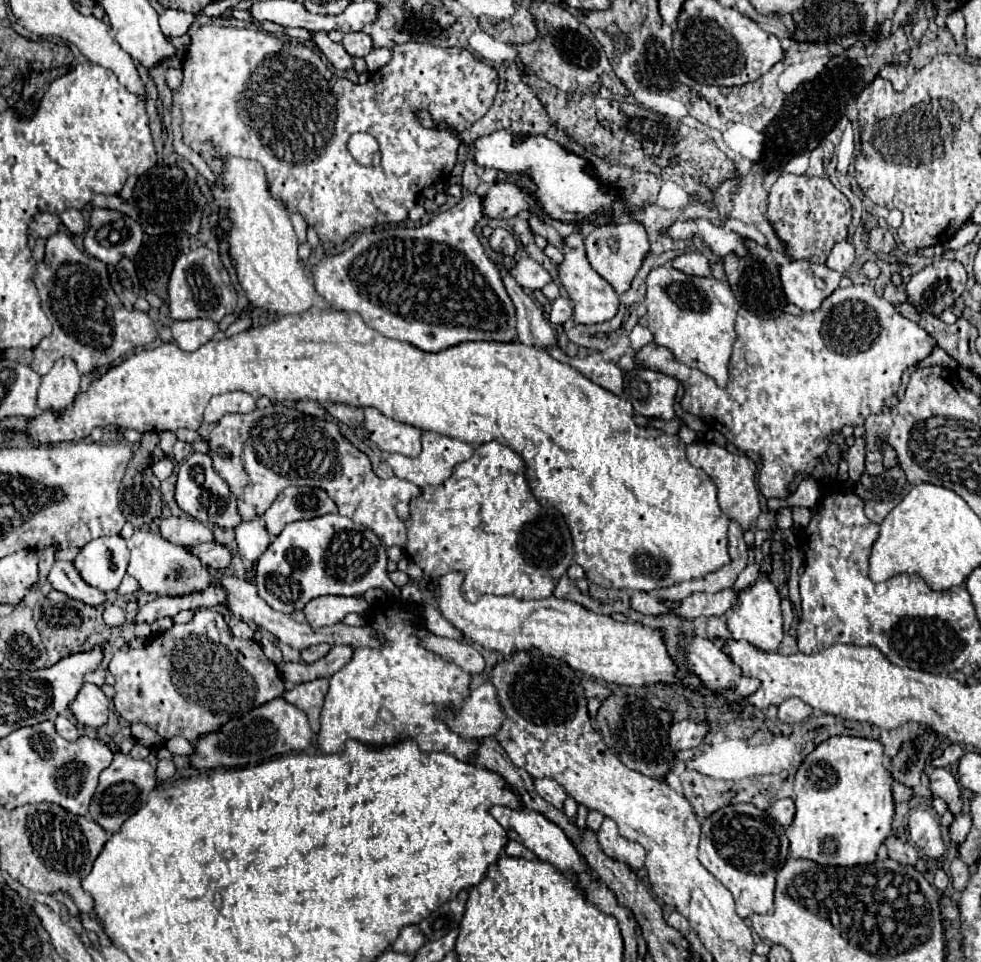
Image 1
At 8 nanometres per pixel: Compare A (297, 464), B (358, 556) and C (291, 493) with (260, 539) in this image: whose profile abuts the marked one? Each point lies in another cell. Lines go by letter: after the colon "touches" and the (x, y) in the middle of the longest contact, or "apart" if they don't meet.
A: touches (251, 520)
B: touches (264, 551)
C: touches (266, 528)

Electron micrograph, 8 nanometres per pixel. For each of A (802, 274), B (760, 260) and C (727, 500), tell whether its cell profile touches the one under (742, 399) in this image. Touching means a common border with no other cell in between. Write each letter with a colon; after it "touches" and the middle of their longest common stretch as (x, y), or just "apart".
A: touches (822, 301)
B: touches (759, 316)
C: touches (756, 479)

